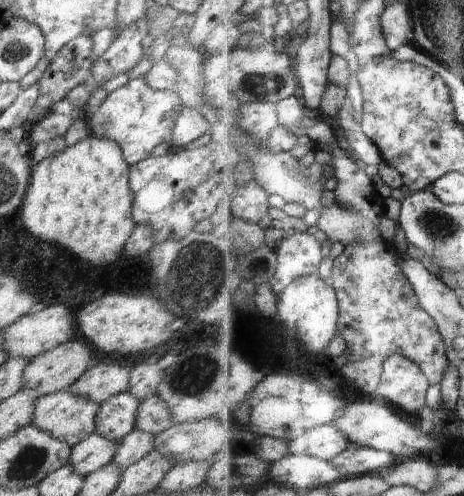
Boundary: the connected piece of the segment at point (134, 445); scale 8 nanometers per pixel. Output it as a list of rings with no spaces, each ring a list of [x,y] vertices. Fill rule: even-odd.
[[[132,430],[117,445],[113,462],[124,470],[155,448],[155,437],[144,431]]]

